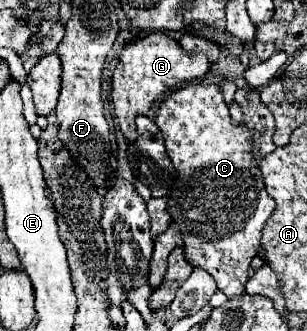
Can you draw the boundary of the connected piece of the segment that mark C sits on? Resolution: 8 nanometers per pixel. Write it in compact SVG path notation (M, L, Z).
M205 81L189 83L169 95L155 123L179 173L177 187L169 195L169 213L185 237L185 257L195 267L209 271L229 299L245 295L249 263L261 247L261 231L275 209L251 155L247 127L231 123L219 85Z

